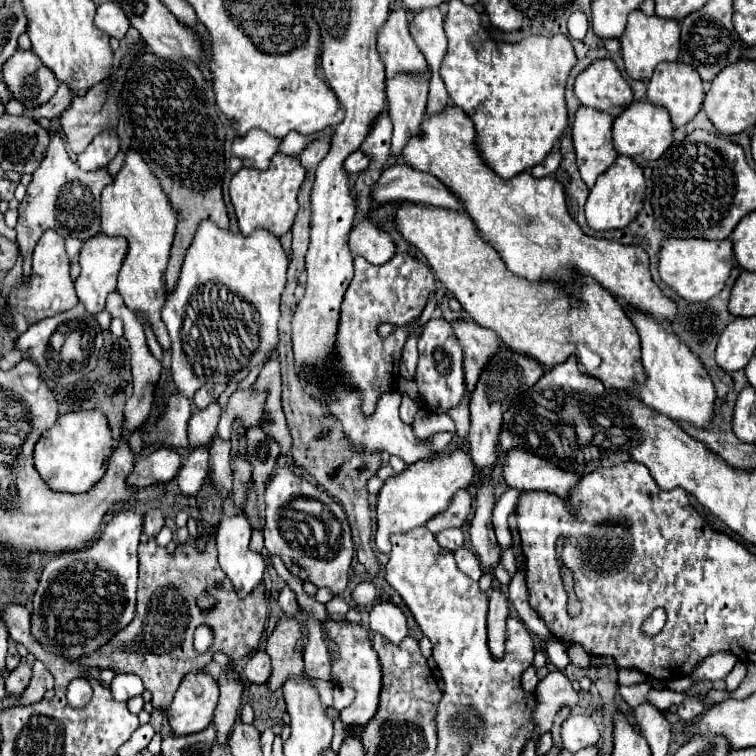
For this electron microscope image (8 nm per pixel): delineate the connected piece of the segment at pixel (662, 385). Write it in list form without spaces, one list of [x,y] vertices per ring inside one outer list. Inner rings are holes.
[[[629,310],[629,318],[639,330],[643,342],[643,366],[647,372],[647,382],[639,386],[639,398],[673,422],[689,422],[695,428],[707,430],[715,420],[715,388],[701,360],[679,342],[675,334],[665,332],[653,318],[637,310]]]

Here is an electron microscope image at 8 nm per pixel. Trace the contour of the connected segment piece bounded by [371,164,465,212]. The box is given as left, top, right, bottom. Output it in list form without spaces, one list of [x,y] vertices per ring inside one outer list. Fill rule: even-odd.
[[[393,164],[383,170],[377,184],[371,188],[371,204],[407,200],[425,206],[439,206],[457,212],[465,212],[463,202],[439,182],[439,178],[413,170],[407,164]]]

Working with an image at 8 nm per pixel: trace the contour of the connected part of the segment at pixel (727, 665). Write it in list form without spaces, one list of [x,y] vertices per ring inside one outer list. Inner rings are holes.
[[[717,652],[707,656],[703,662],[699,662],[691,676],[695,678],[695,682],[723,680],[733,670],[735,662],[737,662],[737,656],[733,656],[731,652]]]

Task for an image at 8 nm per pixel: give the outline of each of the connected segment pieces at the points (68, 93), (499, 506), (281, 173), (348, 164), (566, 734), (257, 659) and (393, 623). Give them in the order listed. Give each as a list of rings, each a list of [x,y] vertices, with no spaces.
[[[59,84],[57,94],[47,104],[43,104],[43,106],[39,106],[35,110],[27,110],[27,114],[33,116],[35,120],[39,120],[39,118],[55,118],[55,116],[59,116],[61,112],[65,112],[71,106],[73,98],[75,98],[75,92],[67,84]]]
[[[507,488],[499,500],[495,502],[493,508],[493,528],[495,528],[495,536],[501,548],[511,546],[511,532],[509,532],[509,516],[515,514],[519,498],[521,498],[521,490],[517,488]]]
[[[275,154],[271,158],[271,164],[267,170],[249,170],[241,168],[237,174],[233,174],[229,184],[229,196],[237,214],[239,228],[245,236],[251,236],[257,228],[269,230],[275,236],[283,236],[291,230],[299,204],[297,204],[297,192],[305,180],[303,166],[297,158],[289,158],[285,154]]]
[[[357,150],[351,156],[347,156],[347,160],[343,162],[343,168],[347,174],[359,174],[363,172],[363,168],[367,168],[367,164],[369,164],[367,156],[361,150]]]
[[[569,716],[561,724],[561,740],[563,740],[563,748],[575,754],[585,746],[597,744],[599,728],[593,720],[587,720],[583,716]]]
[[[255,652],[249,662],[243,666],[243,672],[239,672],[239,678],[247,684],[265,684],[271,674],[271,662],[265,652]]]
[[[389,602],[375,604],[369,612],[369,626],[373,634],[381,634],[391,644],[399,644],[407,636],[405,614]]]

